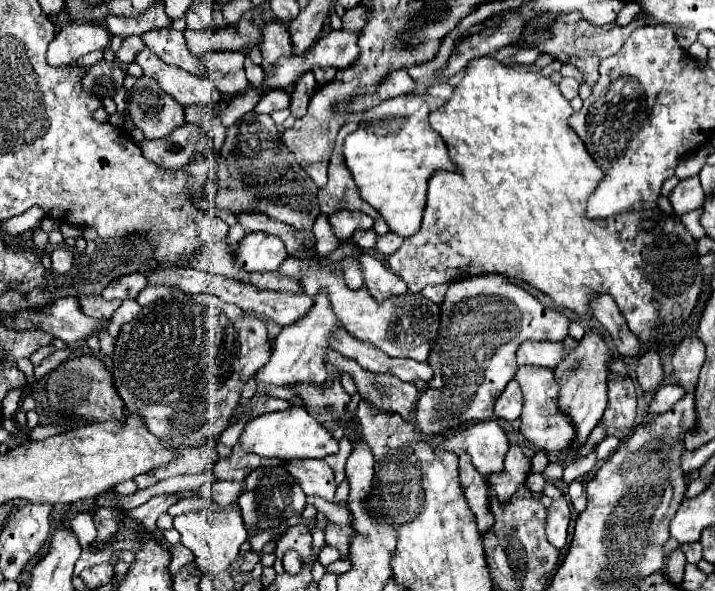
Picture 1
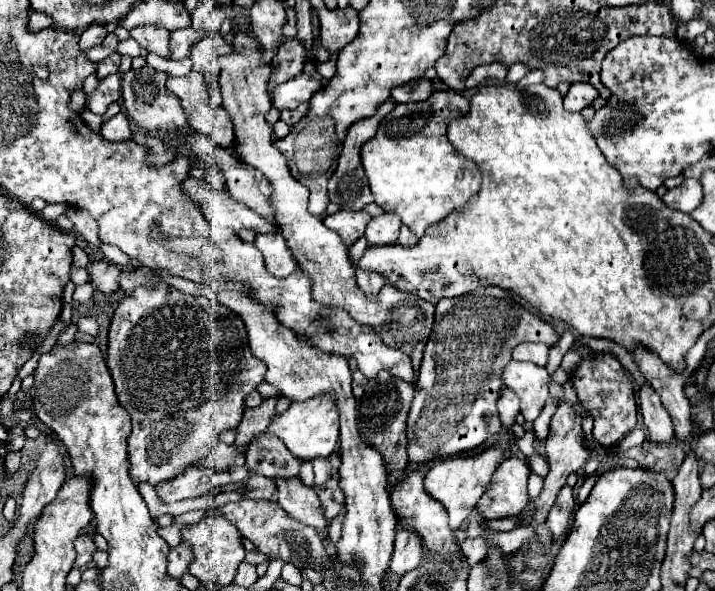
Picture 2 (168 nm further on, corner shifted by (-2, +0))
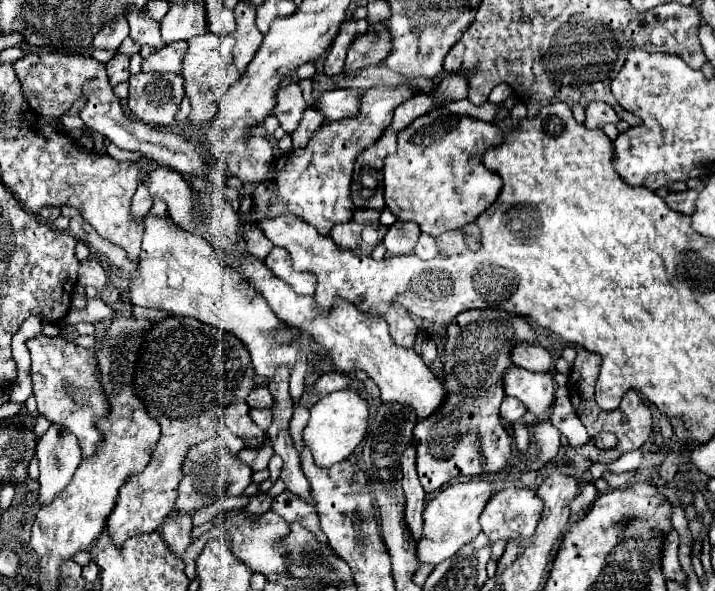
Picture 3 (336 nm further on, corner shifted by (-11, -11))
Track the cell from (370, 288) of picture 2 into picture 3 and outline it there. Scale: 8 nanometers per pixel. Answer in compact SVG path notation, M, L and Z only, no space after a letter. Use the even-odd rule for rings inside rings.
M393 304L383 318L387 320L389 332L391 332L393 340L395 340L399 346L405 346L405 348L413 348L413 346L415 346L417 326L415 326L415 322L411 320L409 312L405 312L401 306Z

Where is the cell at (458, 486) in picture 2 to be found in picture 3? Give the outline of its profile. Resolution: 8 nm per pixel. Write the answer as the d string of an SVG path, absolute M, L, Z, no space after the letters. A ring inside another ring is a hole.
M471 480L471 482L459 482L449 484L437 492L437 496L427 504L423 512L423 540L417 544L417 560L419 564L439 564L447 558L451 558L461 546L475 540L475 536L481 532L479 528L479 516L491 498L493 484L483 480Z

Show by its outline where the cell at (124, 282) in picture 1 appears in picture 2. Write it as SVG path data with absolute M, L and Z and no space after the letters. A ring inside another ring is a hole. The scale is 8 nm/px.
M90 263L88 273L92 277L94 287L104 295L114 295L118 291L118 279L122 275L118 265L112 263Z

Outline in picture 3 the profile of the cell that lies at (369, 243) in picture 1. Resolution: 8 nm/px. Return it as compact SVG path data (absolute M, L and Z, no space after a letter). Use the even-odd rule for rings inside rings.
M397 220L389 232L385 234L383 238L383 244L387 246L387 252L389 254L411 254L415 244L417 244L417 238L419 238L419 226L415 222L403 222L403 220Z

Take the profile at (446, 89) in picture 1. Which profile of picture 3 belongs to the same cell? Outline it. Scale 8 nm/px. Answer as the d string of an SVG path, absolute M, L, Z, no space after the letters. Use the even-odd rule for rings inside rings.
M499 84L499 86L495 86L493 90L491 90L491 94L489 94L489 102L491 104L503 104L507 98L509 98L509 94L511 94L511 88L507 86L507 84Z

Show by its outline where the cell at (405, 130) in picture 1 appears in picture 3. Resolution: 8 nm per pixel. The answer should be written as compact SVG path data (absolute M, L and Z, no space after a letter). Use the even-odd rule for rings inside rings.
M435 108L419 116L413 124L397 134L397 154L385 158L385 204L399 220L411 220L421 226L423 234L439 236L447 230L457 230L477 220L499 196L503 182L501 176L483 166L483 154L503 144L505 134L497 124L483 122L471 116L451 114L445 108Z

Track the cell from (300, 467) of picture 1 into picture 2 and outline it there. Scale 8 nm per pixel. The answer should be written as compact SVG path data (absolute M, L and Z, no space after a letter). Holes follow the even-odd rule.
M272 435L256 437L246 453L246 469L260 473L268 479L292 479L298 477L302 461L298 461L286 445Z

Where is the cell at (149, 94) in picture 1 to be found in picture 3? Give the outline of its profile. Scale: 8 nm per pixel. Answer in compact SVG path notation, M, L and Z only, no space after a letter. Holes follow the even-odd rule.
M133 74L129 76L129 110L145 124L169 126L175 120L183 98L183 76L165 74Z

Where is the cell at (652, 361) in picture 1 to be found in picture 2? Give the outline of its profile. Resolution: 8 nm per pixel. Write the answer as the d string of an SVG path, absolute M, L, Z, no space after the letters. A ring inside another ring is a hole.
M646 381L640 391L640 409L642 409L642 417L644 417L644 425L650 431L650 439L656 443L666 443L674 437L674 427L672 427L672 419L666 413L664 405L660 403L658 393L654 391L654 387Z

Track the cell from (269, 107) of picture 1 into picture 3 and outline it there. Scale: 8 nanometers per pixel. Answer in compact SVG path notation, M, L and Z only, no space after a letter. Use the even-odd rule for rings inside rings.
M331 90L323 92L313 108L321 112L327 120L343 120L347 116L359 114L359 90Z

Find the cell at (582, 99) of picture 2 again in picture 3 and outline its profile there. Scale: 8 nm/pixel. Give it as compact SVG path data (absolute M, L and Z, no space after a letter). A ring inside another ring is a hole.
M591 102L587 106L585 128L603 128L605 124L617 124L619 116L605 102Z

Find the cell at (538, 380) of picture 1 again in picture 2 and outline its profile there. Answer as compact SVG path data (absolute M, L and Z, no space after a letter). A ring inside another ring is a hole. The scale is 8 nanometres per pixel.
M510 361L504 369L504 385L520 395L520 413L526 423L536 421L548 399L548 371L538 365Z

